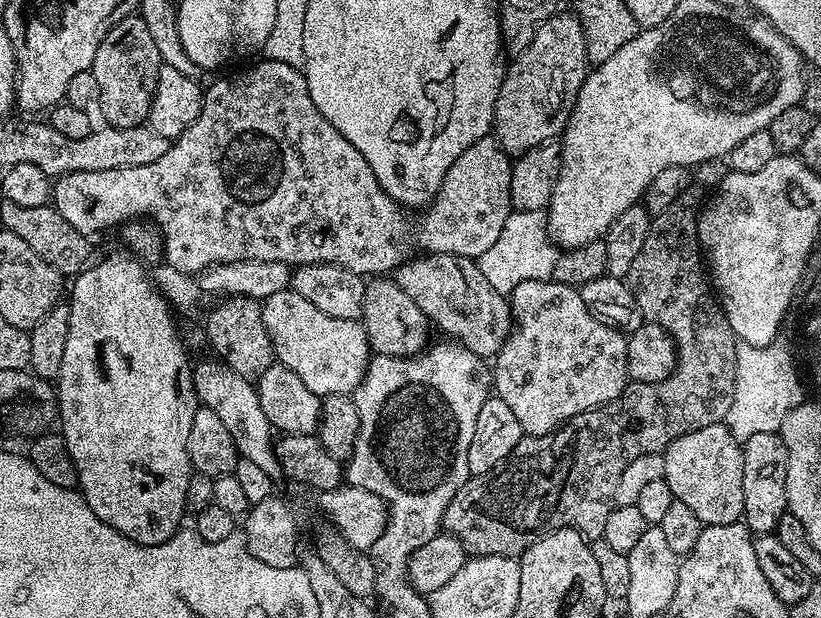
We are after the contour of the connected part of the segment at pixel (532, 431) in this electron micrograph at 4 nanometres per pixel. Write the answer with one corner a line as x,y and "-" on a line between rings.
535,280
534,282
521,282
519,286
514,286
510,297
512,305
512,322
513,329
508,340
500,347
500,351
494,357
494,371
492,372
492,382
494,385
495,395
499,396
502,402
506,402
506,406
510,406
510,410
518,418
518,426
522,426
525,436
546,436
556,431
560,425
567,422
570,418
574,418
578,414
582,414
591,408
602,406
606,402
610,402
614,398
618,398
624,393
624,389
628,387
630,381
628,378
628,367
626,366
626,350
628,349
628,336
620,332
617,328
606,326
602,322
598,322
598,318
594,318
594,314
590,314
590,310
586,310
586,302
582,302
579,288
571,288
568,284
560,284
557,280

